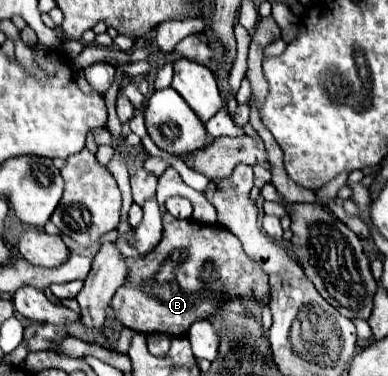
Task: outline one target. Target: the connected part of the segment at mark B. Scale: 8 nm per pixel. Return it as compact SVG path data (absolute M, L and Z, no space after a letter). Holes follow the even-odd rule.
M168 212L162 216L162 224L164 224L164 230L162 230L160 244L150 254L138 260L128 258L130 286L120 286L120 290L112 298L112 308L116 310L122 326L142 334L158 332L168 336L186 336L190 326L196 320L208 320L224 306L226 300L240 300L240 298L246 302L254 300L260 308L268 304L270 300L268 276L262 270L262 266L258 266L258 262L254 262L252 258L244 254L242 242L238 242L234 234L230 234L226 228L198 224L196 220L178 220ZM208 262L212 262L214 278L202 280L202 270Z

